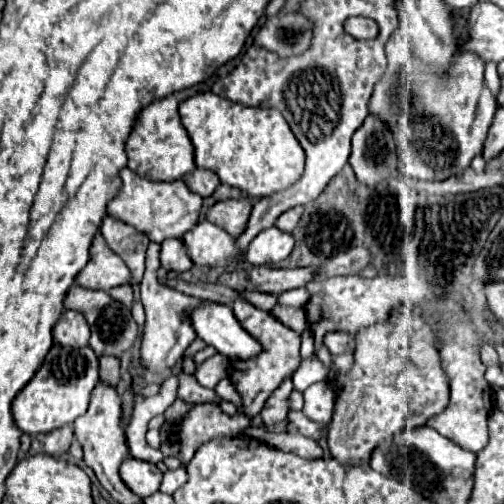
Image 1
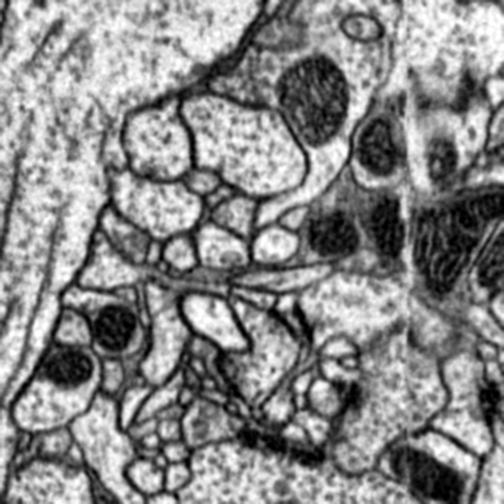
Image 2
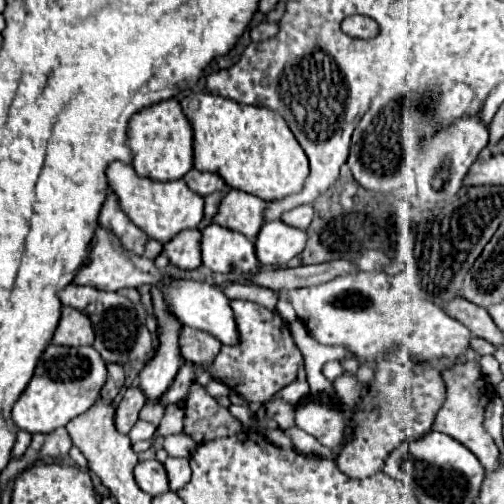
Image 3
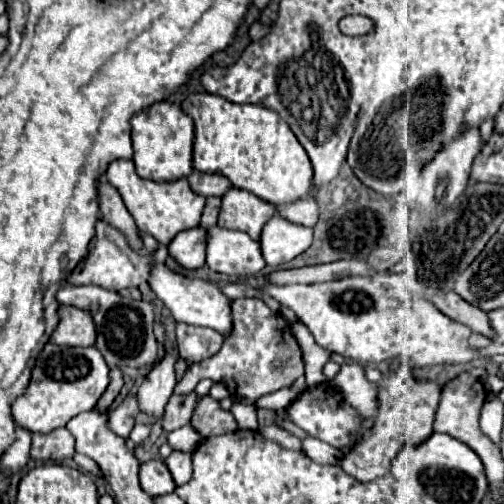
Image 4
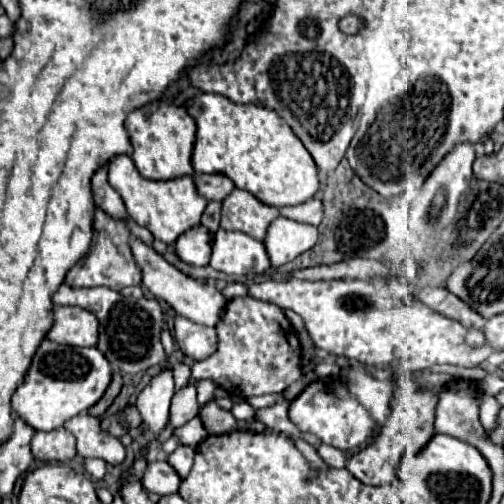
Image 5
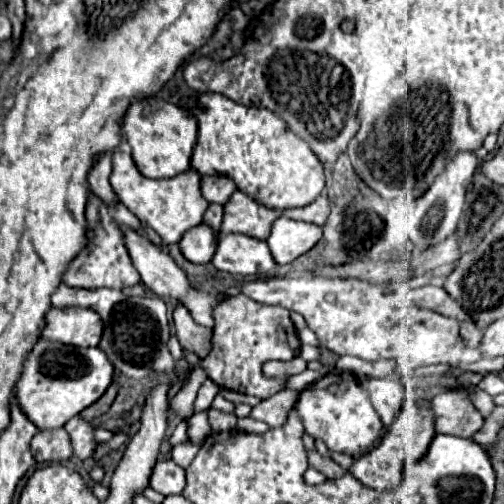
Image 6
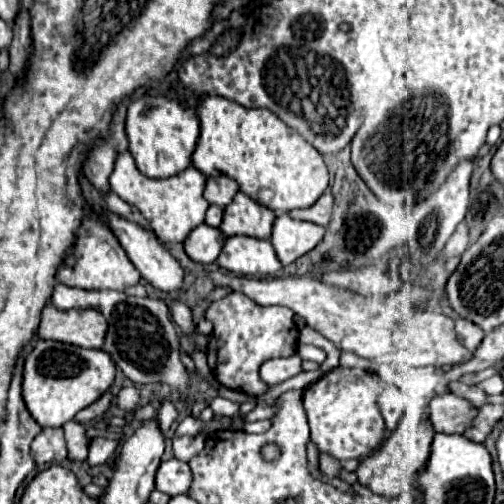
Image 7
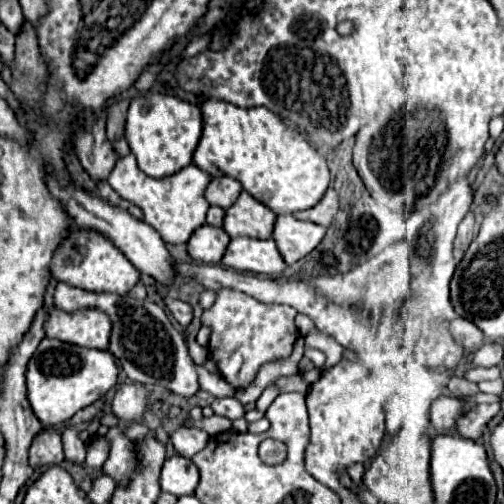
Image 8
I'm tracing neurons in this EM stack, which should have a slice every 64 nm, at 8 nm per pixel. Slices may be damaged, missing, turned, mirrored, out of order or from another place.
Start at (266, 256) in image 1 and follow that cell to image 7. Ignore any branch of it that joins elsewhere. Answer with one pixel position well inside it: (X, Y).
(292, 239)

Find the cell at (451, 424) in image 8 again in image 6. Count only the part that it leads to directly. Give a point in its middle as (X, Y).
(455, 414)

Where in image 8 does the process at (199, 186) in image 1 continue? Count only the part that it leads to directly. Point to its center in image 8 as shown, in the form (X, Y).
(223, 191)

